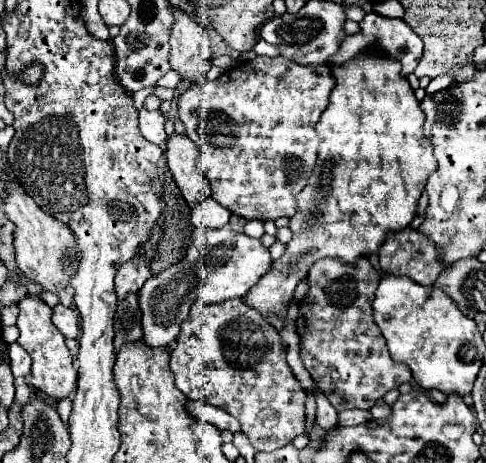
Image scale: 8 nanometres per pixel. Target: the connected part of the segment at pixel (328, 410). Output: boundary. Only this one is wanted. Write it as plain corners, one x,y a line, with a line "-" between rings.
315,386
315,400
317,400
317,424
323,430
331,430
333,426
337,426
337,410
329,404
327,396
323,396
323,392
319,392
317,386

